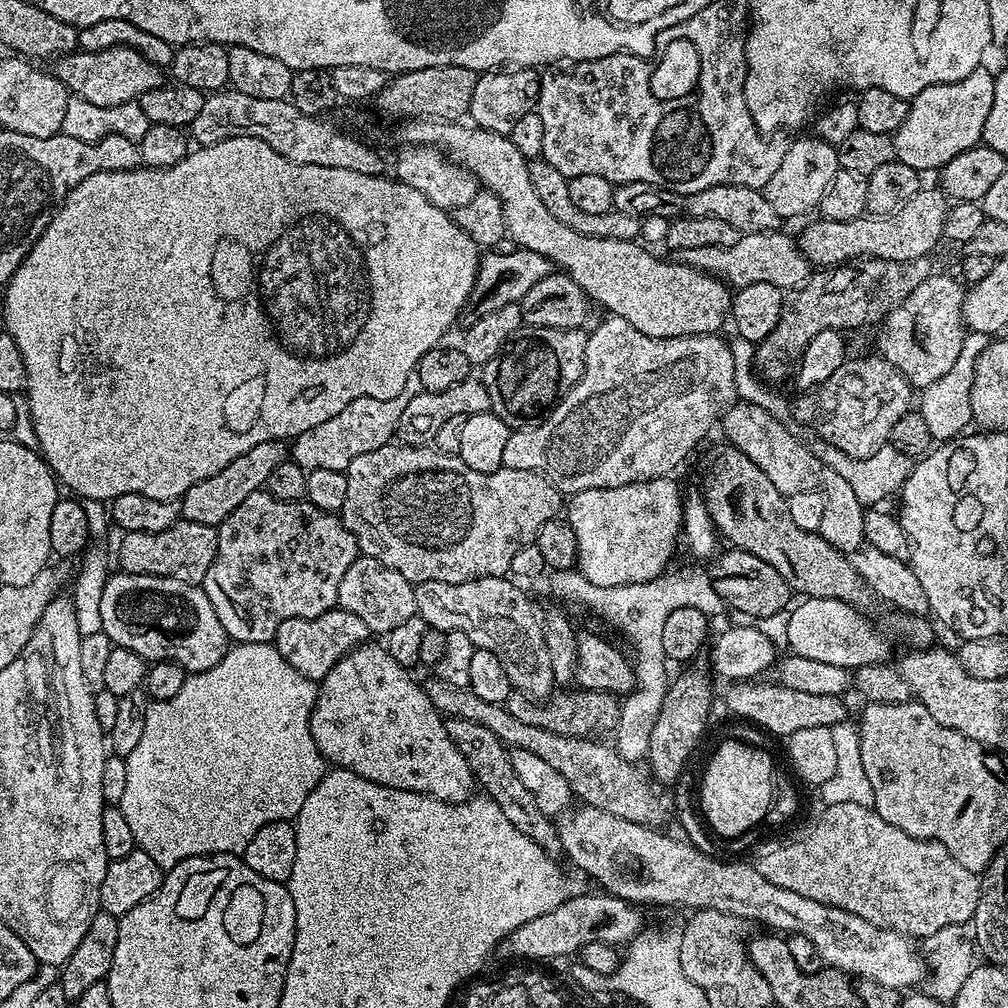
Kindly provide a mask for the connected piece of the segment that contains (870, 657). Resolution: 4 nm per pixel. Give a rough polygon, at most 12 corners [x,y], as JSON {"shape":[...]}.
{"shape":[[809,596],[788,612],[786,644],[849,670],[889,659],[861,609]]}

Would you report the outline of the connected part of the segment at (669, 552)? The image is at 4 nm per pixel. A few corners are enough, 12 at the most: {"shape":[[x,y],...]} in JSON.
{"shape":[[659,476],[566,504],[594,586],[665,575],[682,491]]}

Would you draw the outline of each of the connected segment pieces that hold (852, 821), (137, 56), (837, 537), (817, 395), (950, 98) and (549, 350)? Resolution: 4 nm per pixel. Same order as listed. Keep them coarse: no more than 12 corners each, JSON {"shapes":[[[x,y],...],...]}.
{"shapes":[[[875,808],[768,840],[766,882],[909,938],[975,916],[981,877]],[[133,48],[55,57],[55,76],[98,107],[165,87]],[[736,402],[725,441],[786,498],[824,495],[818,534],[848,554],[865,505],[785,421]],[[879,354],[845,359],[794,400],[795,423],[854,458],[914,404]],[[993,69],[926,86],[894,133],[896,159],[939,170],[977,147]],[[521,327],[483,365],[490,411],[533,428],[580,381],[588,332]]]}

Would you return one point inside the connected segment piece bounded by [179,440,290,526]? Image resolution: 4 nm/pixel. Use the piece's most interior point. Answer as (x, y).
(212, 500)

